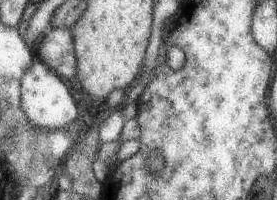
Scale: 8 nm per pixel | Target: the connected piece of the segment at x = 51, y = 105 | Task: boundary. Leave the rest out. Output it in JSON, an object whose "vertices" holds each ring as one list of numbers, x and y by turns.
{"vertices":[[35,58,30,67,26,67,21,80,20,111,26,113,32,127,44,131,66,131,70,123,78,119,78,105,66,81,60,78,46,63]]}

